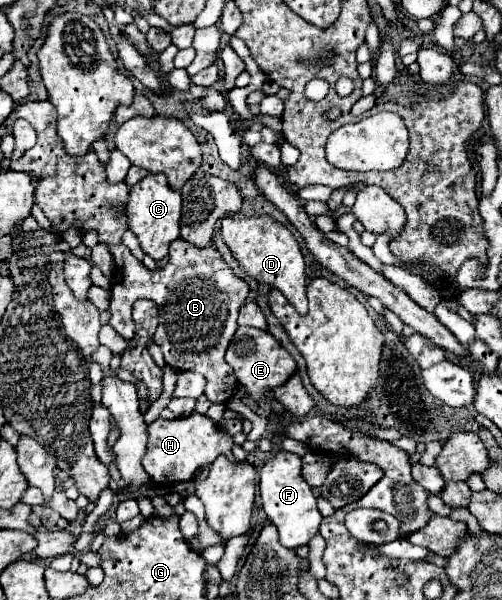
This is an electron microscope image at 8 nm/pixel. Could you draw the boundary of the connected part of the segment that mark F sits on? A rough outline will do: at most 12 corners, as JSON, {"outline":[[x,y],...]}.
{"outline":[[274,453],[260,471],[264,513],[298,549],[322,515],[302,459]]}

